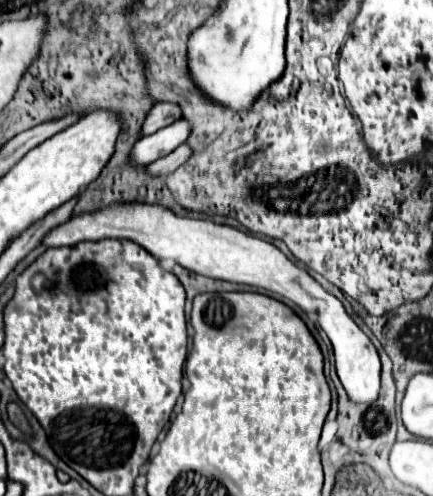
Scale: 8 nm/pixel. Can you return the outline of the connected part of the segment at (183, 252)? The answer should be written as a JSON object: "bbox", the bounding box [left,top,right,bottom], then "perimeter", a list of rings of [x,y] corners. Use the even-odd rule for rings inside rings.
{"bbox":[41,202,381,404],"perimeter":[[[115,202],[107,208],[69,218],[67,222],[51,228],[43,236],[41,244],[45,244],[47,248],[75,246],[77,242],[85,242],[85,240],[97,242],[103,238],[133,240],[139,246],[143,246],[147,252],[151,252],[157,260],[173,260],[175,264],[201,276],[237,282],[237,284],[249,284],[249,286],[265,288],[289,298],[291,302],[301,306],[313,320],[317,320],[319,326],[327,332],[335,352],[337,374],[349,398],[353,402],[367,402],[367,404],[377,400],[381,362],[373,342],[353,322],[353,318],[347,314],[343,304],[333,294],[329,294],[317,280],[313,280],[307,274],[305,268],[299,268],[295,262],[291,262],[271,242],[265,242],[257,236],[251,236],[249,232],[241,232],[225,224],[215,224],[211,220],[179,216],[171,208],[165,208],[159,204]]]}

